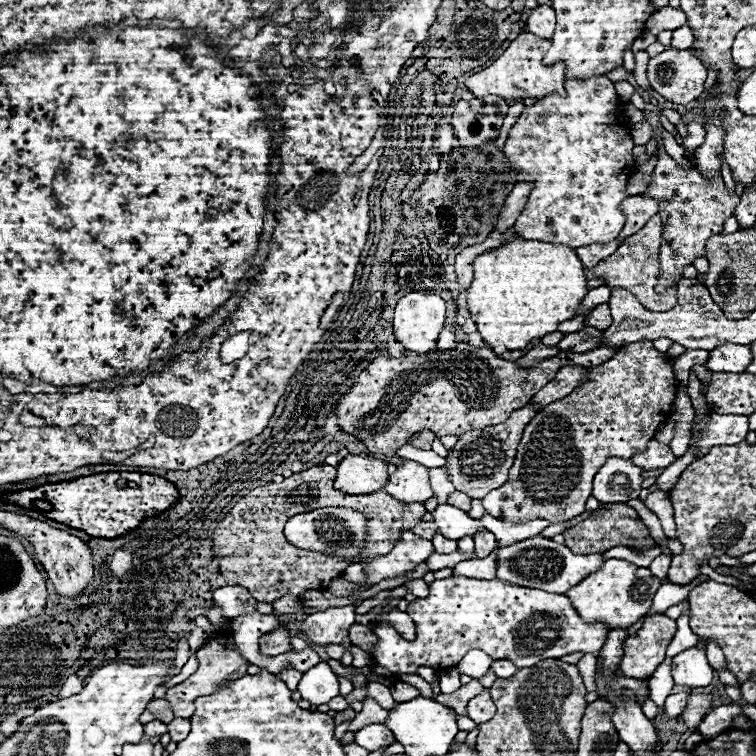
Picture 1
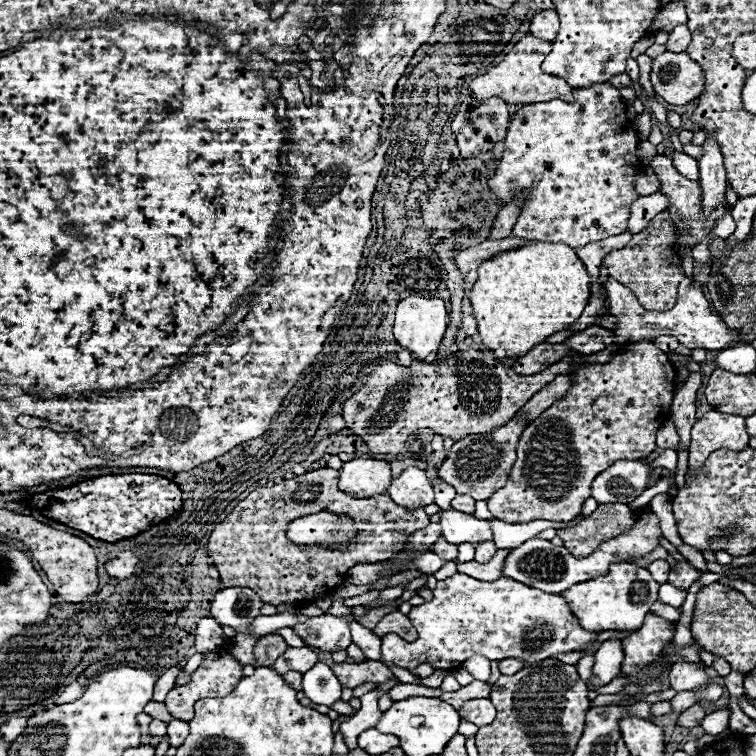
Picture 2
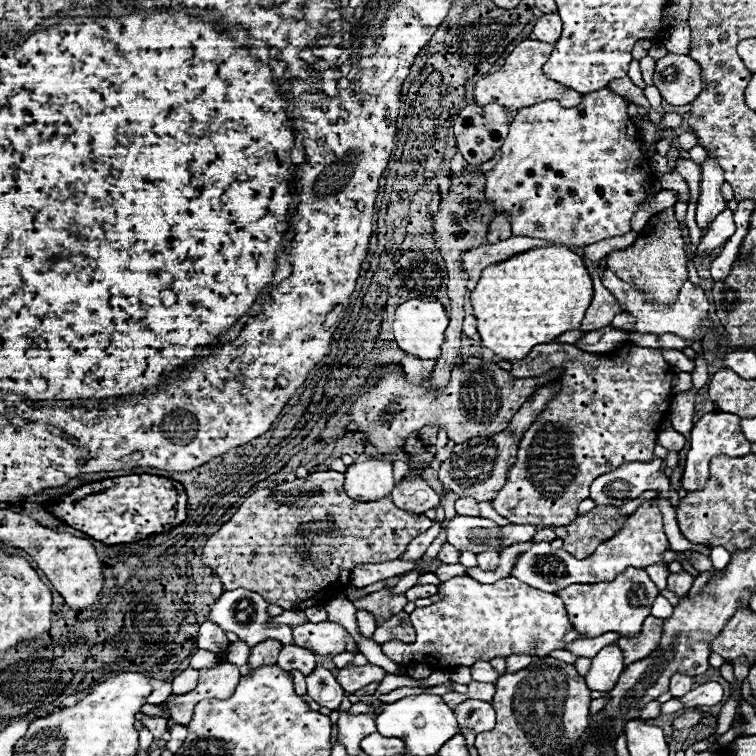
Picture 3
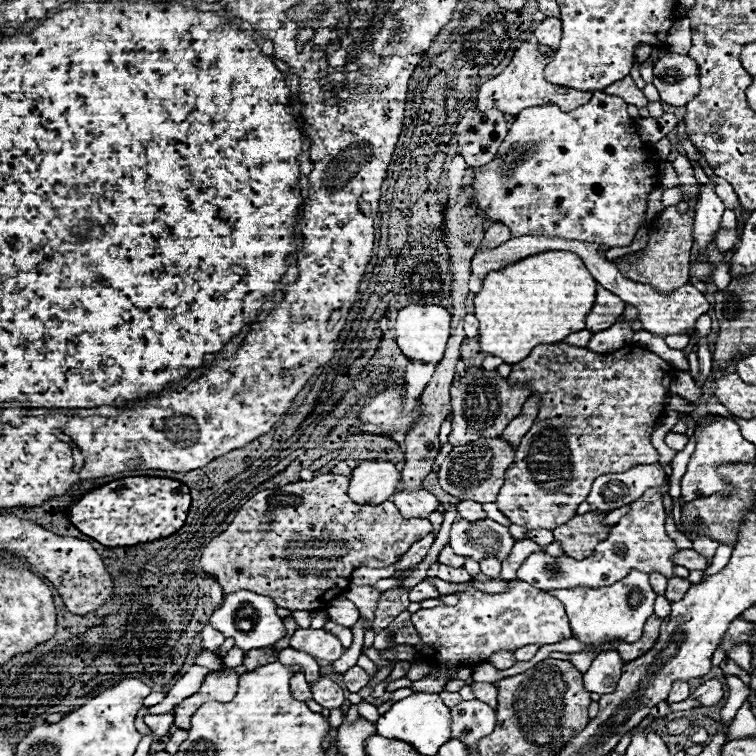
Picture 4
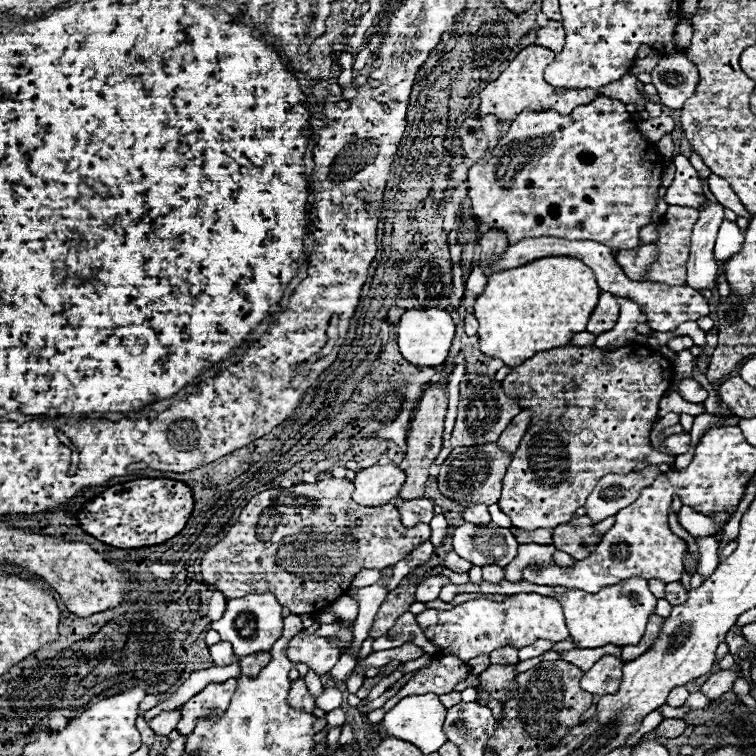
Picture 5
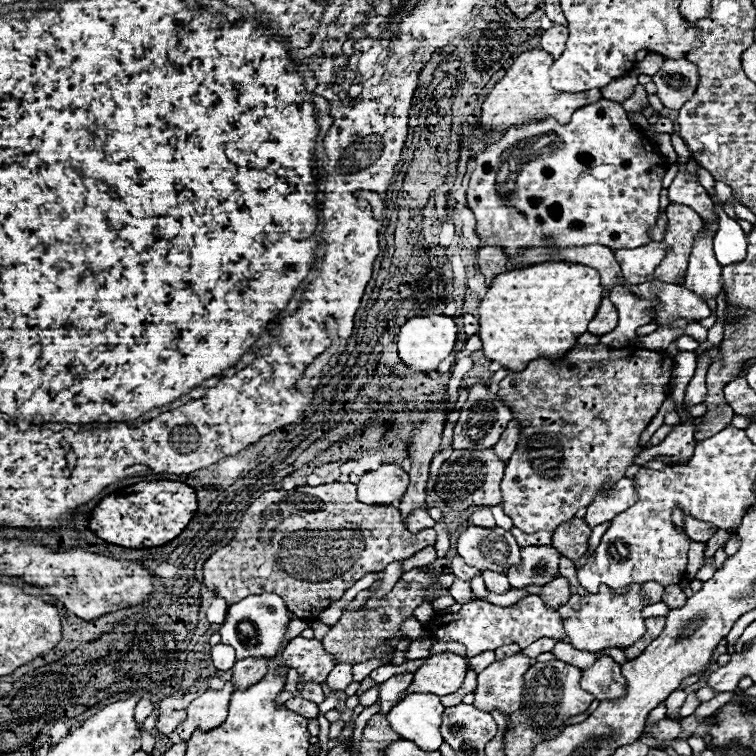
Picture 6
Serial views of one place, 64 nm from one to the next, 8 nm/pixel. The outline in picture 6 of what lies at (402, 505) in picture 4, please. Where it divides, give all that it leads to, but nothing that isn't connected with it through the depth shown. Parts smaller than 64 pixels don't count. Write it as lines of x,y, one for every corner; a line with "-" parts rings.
418,508
418,510
412,512
410,518
408,518
408,530
414,532
414,534
420,532
420,530
426,530
426,528
434,528
434,524
436,524
436,520
432,520
432,518
428,516
426,508

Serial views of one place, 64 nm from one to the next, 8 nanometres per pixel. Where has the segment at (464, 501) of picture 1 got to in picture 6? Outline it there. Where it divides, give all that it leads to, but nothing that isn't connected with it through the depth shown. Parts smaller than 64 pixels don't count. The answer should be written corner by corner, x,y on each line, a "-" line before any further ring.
482,506
470,516
470,522
480,528
496,528
496,520
494,520
490,508
482,508

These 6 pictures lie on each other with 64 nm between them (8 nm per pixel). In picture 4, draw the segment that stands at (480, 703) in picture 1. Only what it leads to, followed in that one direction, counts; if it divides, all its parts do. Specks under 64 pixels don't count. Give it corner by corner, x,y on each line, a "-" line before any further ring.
464,700
462,704
452,706
452,738
460,740
468,752
478,752
478,740
492,734
496,724
494,710
480,700

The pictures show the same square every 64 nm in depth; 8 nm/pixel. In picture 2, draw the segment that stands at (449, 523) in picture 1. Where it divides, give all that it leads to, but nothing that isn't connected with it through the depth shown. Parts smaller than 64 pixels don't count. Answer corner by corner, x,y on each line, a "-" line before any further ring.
444,510
442,512
442,536
450,544
464,544
470,542
478,546
484,540
492,540
492,528
488,520
480,520
472,514
464,512
454,512
454,510

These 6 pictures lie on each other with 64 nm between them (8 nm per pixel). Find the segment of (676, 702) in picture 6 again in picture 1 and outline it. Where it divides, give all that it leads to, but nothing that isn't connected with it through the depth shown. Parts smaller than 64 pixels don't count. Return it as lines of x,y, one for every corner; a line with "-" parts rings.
694,646
672,658
672,678
678,686
702,688
712,682
712,668
706,662
702,648

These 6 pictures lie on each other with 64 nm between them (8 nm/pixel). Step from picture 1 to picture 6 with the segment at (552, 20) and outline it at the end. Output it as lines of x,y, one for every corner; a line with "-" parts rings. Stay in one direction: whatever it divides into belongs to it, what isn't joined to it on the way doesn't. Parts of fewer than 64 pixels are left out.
554,24
550,30
546,30
540,38
540,48
546,50
550,56
558,58
560,52
564,52
566,48
566,40
568,40
568,28

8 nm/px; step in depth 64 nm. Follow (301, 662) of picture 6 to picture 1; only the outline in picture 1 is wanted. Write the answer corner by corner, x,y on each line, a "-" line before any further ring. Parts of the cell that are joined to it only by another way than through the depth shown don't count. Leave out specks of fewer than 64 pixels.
352,604
352,606
342,606
342,608
328,608
324,612
314,612
310,614
304,622
302,622
302,632
306,634
306,638
316,644
316,646
330,646
330,644
348,644
348,628
356,622
356,614
354,614
354,608
358,604

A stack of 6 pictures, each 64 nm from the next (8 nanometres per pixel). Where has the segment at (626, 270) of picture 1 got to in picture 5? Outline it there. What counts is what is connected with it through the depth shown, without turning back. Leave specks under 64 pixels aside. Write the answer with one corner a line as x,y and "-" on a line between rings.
670,206
658,228
660,240
656,242
660,254
646,272
648,282
668,286
684,286
686,260
690,250
690,232
698,222
698,210
684,206

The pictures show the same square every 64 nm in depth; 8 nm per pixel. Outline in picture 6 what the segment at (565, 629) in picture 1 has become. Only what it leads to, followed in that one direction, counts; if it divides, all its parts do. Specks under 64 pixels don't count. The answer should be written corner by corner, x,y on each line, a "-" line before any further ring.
536,594
520,600
516,606
510,606
510,608
494,606
484,600
474,600
474,602
464,604
462,610
456,614
448,612
448,614
442,614
442,618
432,618
428,622
428,628
432,630
432,634
438,642
464,644
468,658
478,656
486,650
496,650
500,646
508,646
508,644
520,644
520,648
526,648
544,636
558,638
558,640
566,638
560,614
556,610
546,608
542,598

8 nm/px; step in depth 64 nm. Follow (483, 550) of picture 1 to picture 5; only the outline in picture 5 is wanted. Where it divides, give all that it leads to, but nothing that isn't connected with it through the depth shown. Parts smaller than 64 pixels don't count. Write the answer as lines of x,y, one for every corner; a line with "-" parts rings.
484,566
482,568
482,576
486,582
490,584
498,584
504,580
504,570
502,568
496,568
496,566

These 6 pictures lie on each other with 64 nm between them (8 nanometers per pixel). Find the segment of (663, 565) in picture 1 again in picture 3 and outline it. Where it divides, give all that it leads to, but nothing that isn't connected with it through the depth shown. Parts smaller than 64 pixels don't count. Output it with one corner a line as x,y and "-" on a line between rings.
656,564
656,566
648,566
646,572
650,574
652,582
654,582
660,590
666,588
666,578
668,578
668,568
666,568
666,566
660,566
660,564

